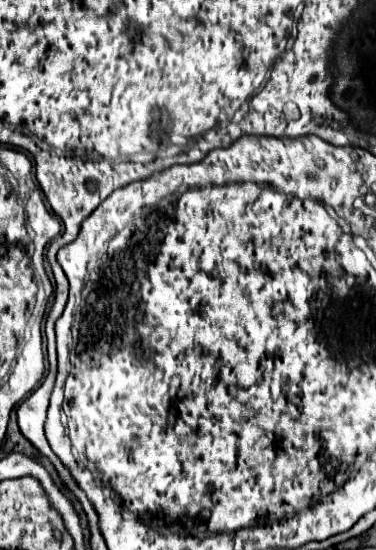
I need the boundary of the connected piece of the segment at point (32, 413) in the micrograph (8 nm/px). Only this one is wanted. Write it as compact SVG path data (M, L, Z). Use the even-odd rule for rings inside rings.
M50 369L48 375L44 377L42 385L32 391L26 401L20 403L18 407L18 427L22 431L22 435L44 455L52 461L52 465L56 467L62 483L72 491L72 481L68 481L70 471L60 463L60 459L52 453L46 435L44 435L44 421L46 421L46 409L48 409L48 401L50 401L50 393L52 393L52 385L56 379L56 369Z

